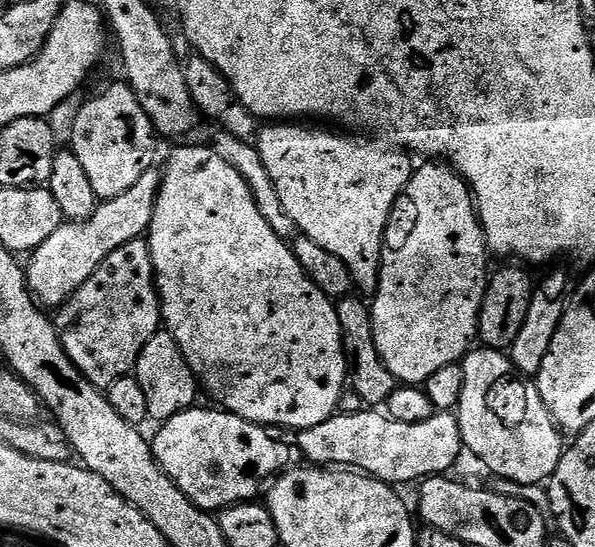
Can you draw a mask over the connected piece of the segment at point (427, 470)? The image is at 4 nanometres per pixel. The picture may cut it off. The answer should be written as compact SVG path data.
M362 409L351 415L336 413L320 425L297 432L298 447L307 464L323 468L353 469L371 475L381 483L399 485L431 477L442 477L461 455L464 455L458 416L454 413L435 413L414 424L391 419L378 409Z

